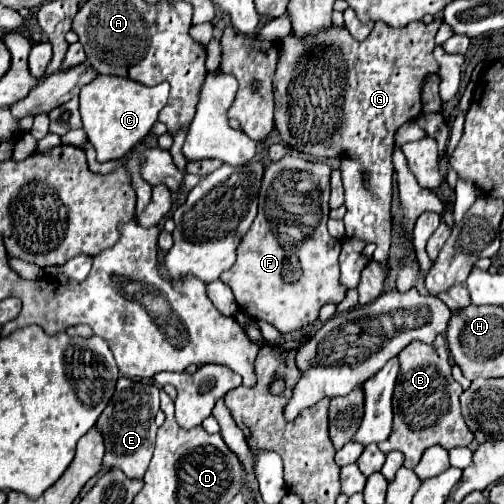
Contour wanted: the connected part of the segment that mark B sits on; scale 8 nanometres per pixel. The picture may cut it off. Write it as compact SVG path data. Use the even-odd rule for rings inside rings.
M438 336L432 344L410 342L400 354L400 380L396 380L396 396L392 398L394 406L394 428L392 434L378 444L378 448L388 454L398 450L406 456L404 466L414 468L422 452L430 446L440 444L450 450L456 446L468 446L474 436L468 430L462 412L460 400L462 386L450 374L450 352L444 336Z

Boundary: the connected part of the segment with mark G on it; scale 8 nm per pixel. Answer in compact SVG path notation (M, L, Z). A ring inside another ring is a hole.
M434 18L430 24L412 22L404 28L392 28L384 22L376 22L370 36L362 42L354 40L346 26L332 24L328 32L320 32L320 36L308 36L308 40L296 40L292 34L280 40L280 58L274 74L274 128L278 130L284 144L302 154L340 158L340 174L348 208L344 216L346 236L360 238L366 244L374 242L378 248L372 258L378 264L386 264L390 250L394 134L402 124L416 120L422 112L422 82L440 68L432 56L434 36L440 24L442 18Z

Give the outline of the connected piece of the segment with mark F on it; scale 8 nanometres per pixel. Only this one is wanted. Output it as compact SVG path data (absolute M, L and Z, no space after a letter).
M298 154L268 164L260 188L258 216L238 246L238 258L234 266L220 276L220 280L232 288L238 306L246 314L266 320L282 334L314 324L318 318L318 310L324 304L328 302L338 304L346 296L346 288L338 282L340 240L332 238L326 230L330 212L328 196L330 196L330 168L326 164L304 160Z

